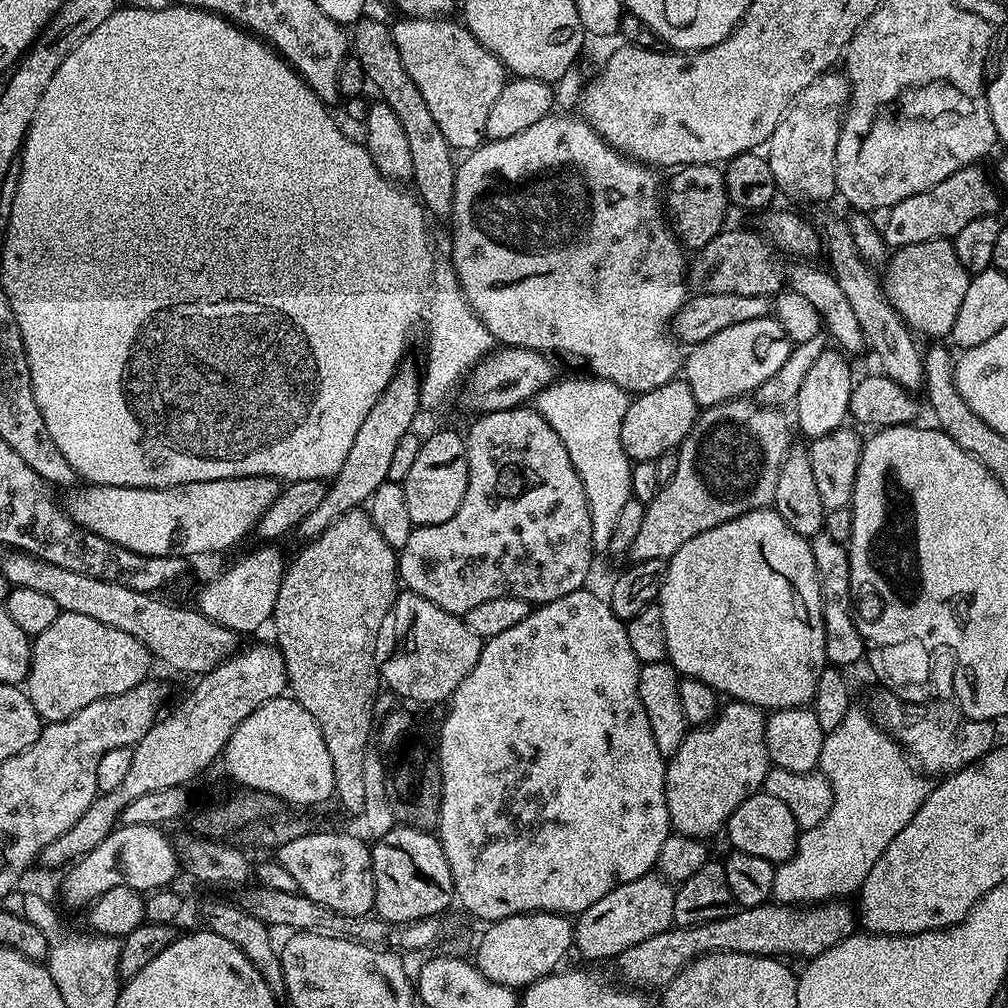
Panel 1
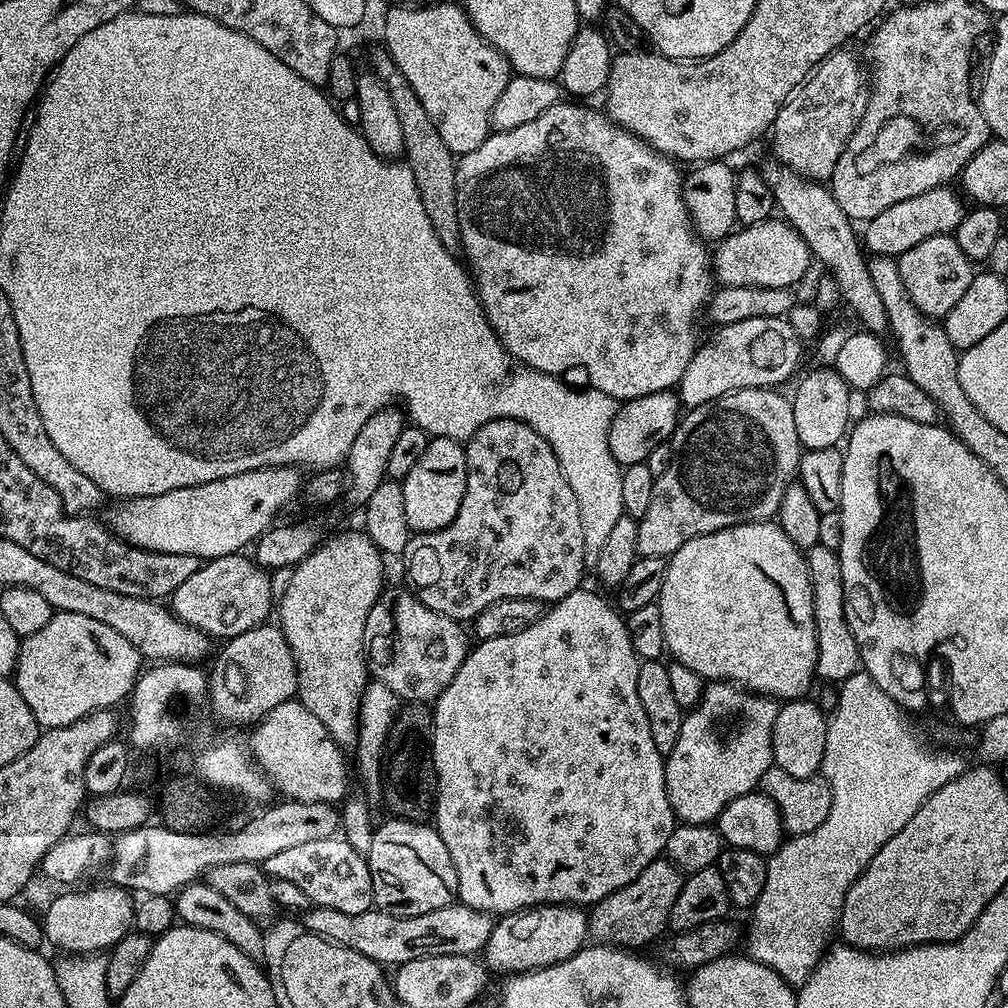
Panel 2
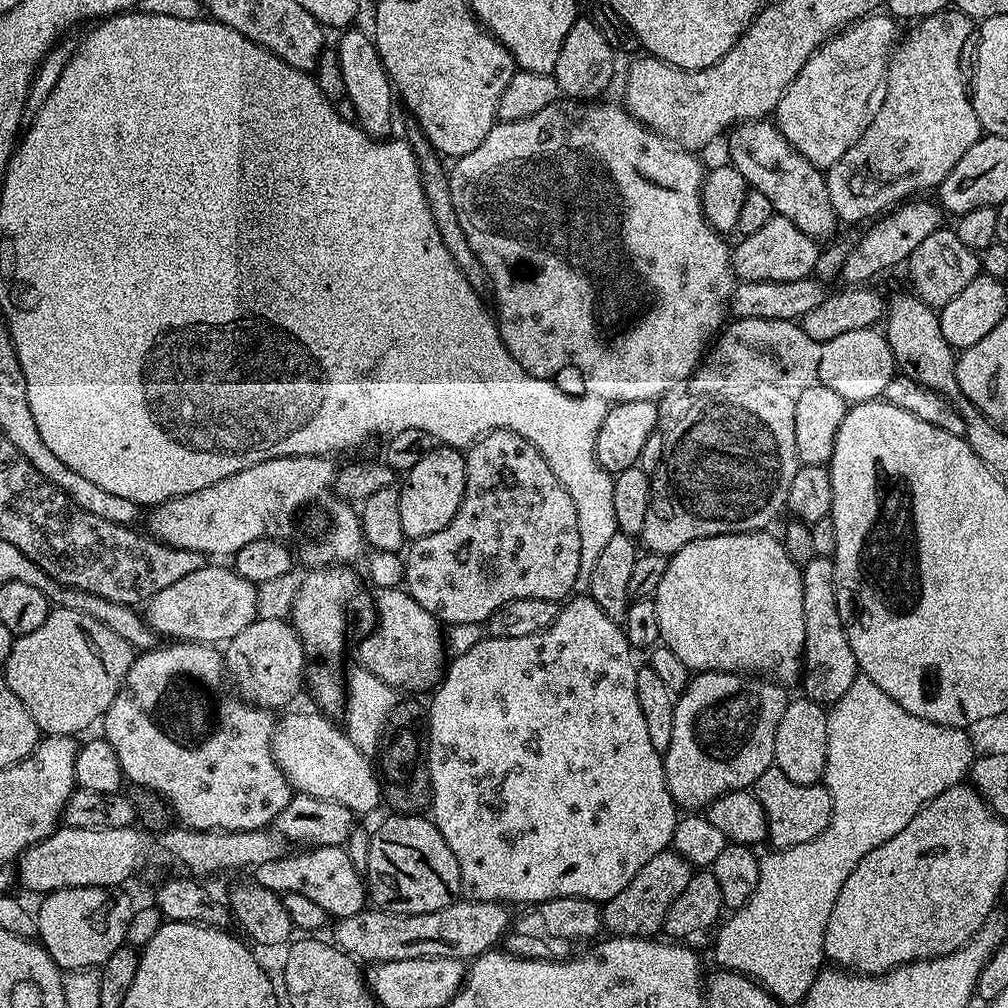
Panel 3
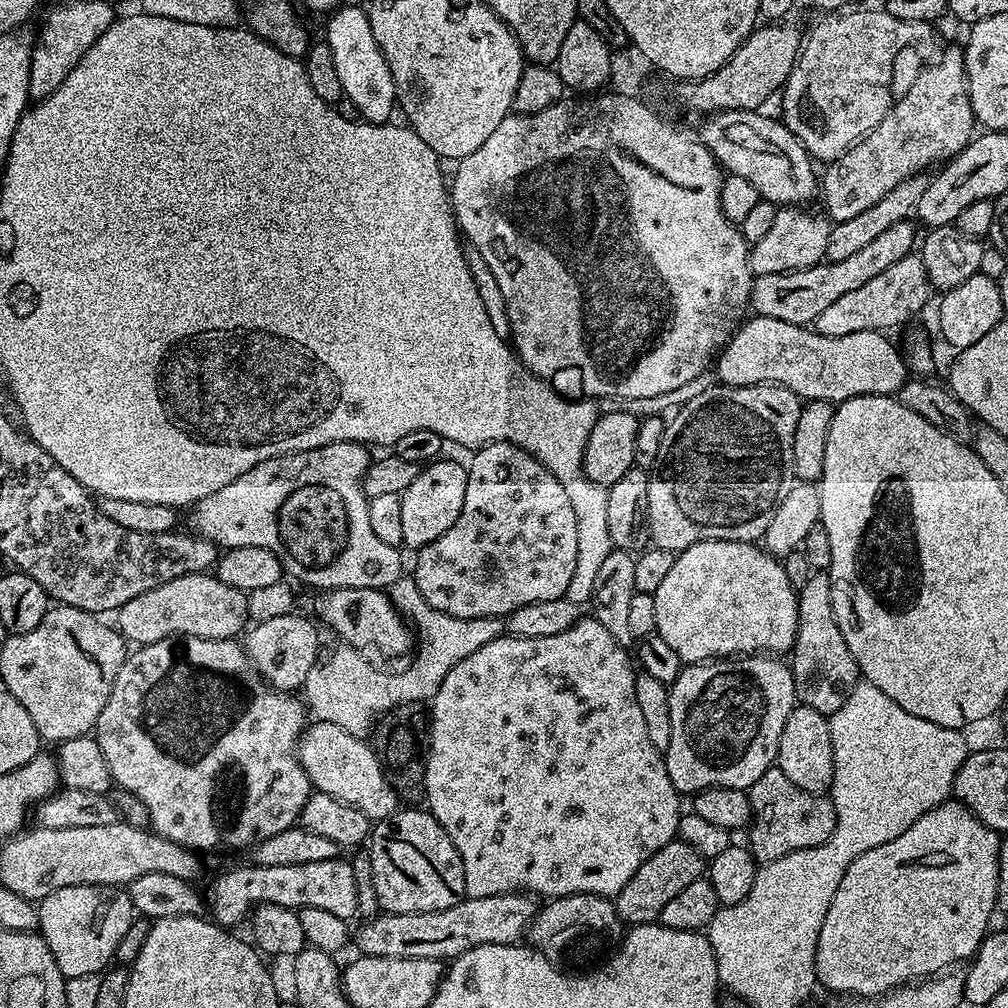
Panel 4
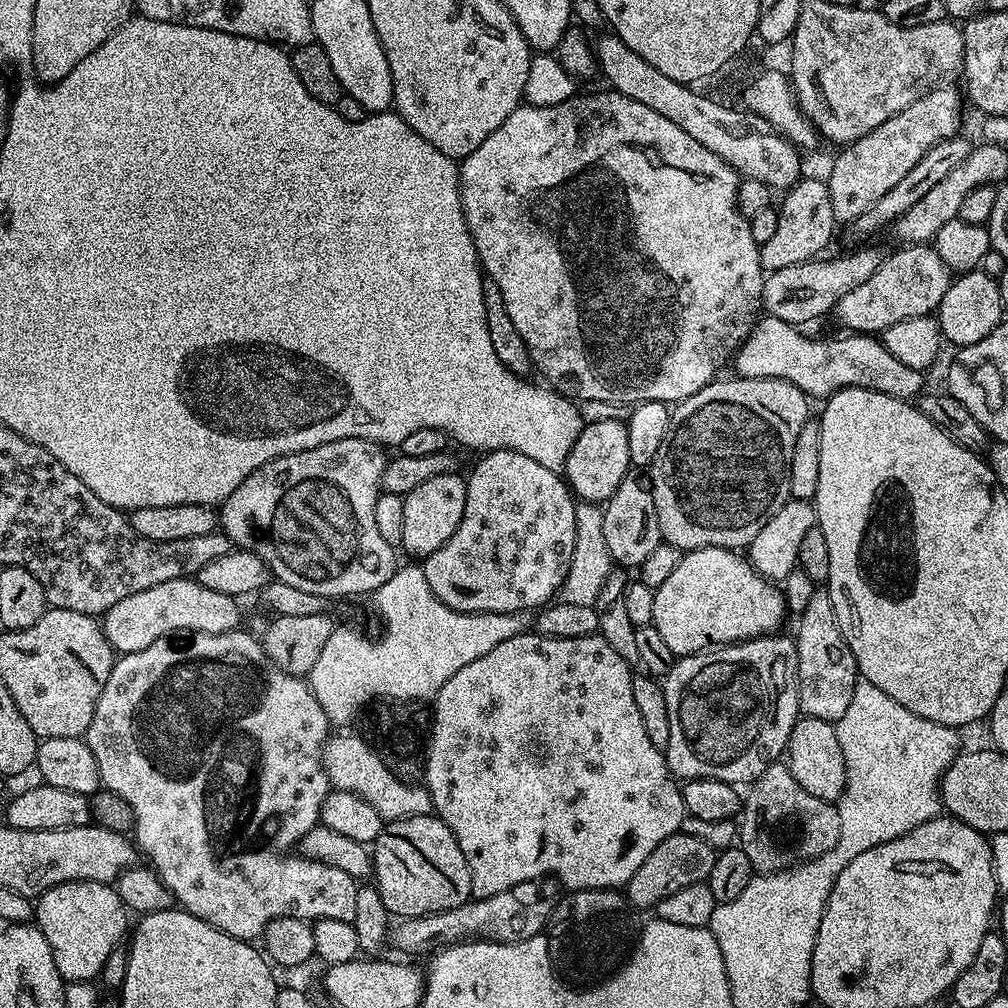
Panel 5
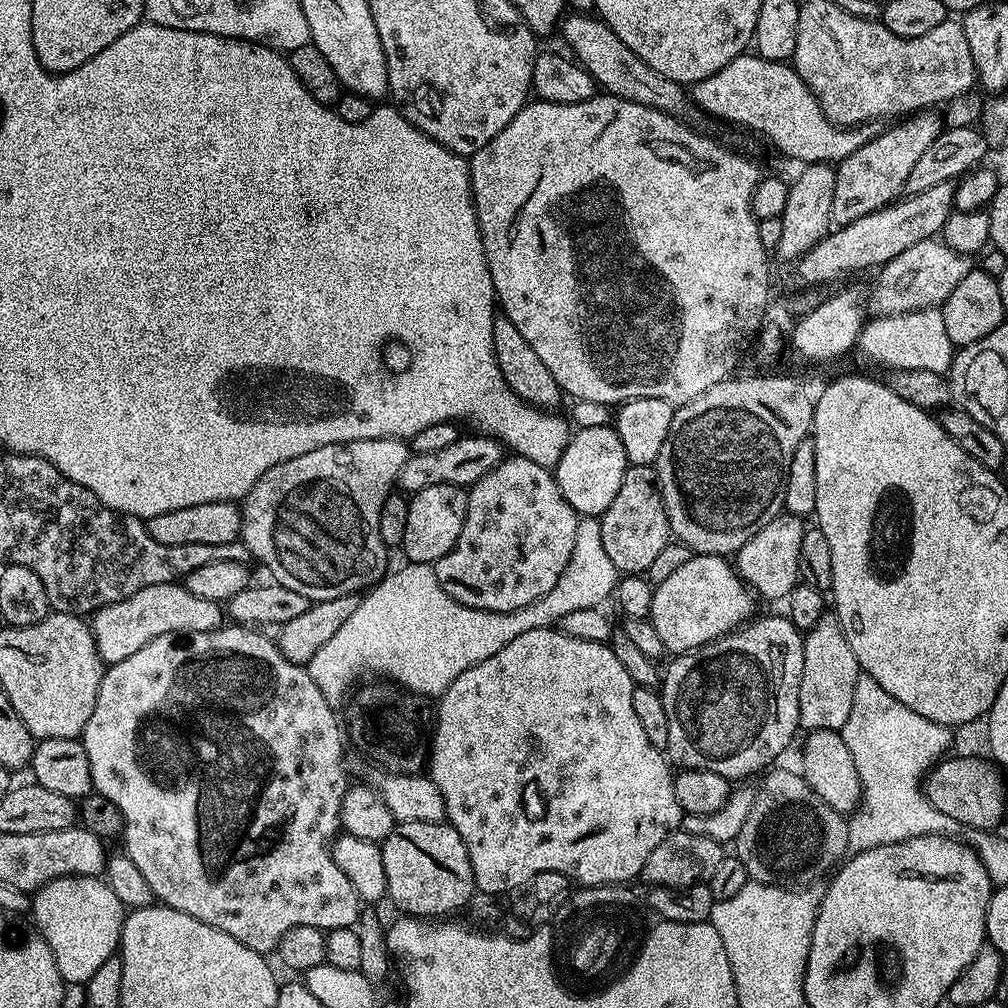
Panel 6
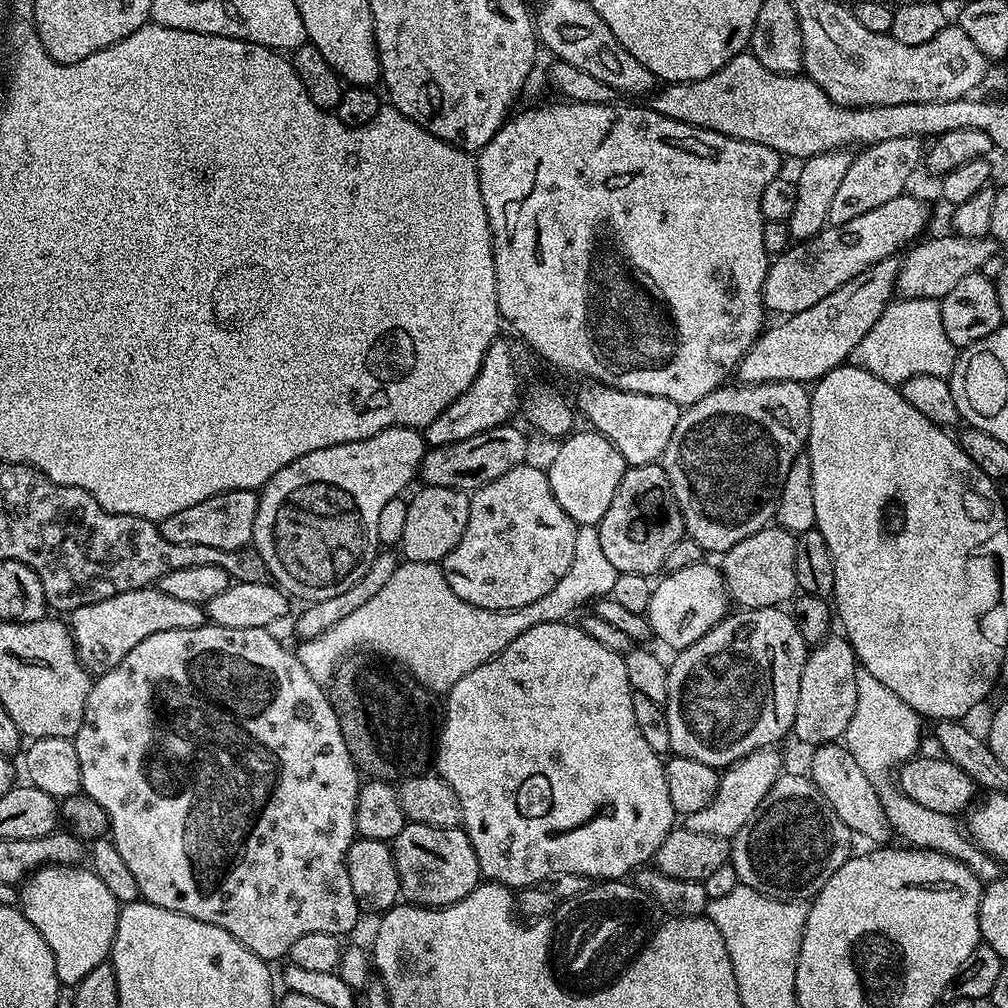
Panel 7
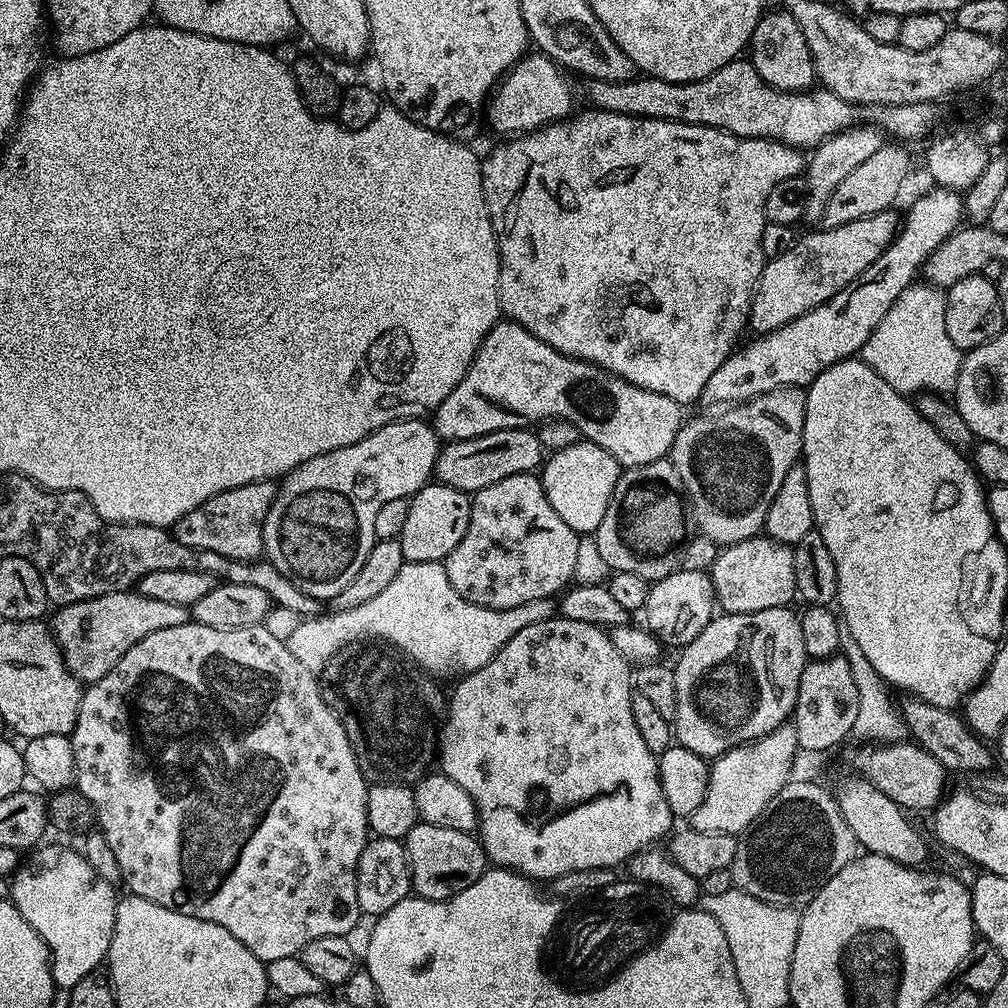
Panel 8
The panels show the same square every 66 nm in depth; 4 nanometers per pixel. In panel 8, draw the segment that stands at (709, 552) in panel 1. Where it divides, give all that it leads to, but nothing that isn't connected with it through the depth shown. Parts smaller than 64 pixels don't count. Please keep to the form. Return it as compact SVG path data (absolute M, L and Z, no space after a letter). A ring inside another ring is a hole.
M675 571L649 587L642 609L642 616L648 619L648 631L664 646L689 644L691 640L698 638L698 634L702 634L702 630L712 621L714 615L711 575L708 572Z

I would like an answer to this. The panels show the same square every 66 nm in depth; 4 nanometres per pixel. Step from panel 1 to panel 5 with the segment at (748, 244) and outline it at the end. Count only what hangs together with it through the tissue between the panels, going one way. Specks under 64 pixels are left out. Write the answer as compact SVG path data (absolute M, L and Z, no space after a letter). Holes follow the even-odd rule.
M801 178L783 193L784 205L779 205L778 227L774 235L760 245L760 264L768 272L782 270L782 266L804 264L817 259L832 240L832 231L838 228L834 210L830 206L830 190L823 179Z

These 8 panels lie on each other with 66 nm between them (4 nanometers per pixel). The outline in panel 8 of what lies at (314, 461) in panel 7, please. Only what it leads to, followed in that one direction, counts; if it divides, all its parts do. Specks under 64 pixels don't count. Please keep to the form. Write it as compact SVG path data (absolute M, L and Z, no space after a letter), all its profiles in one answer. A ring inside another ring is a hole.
M427 419L395 420L371 432L365 440L345 448L330 450L302 462L293 472L283 477L274 502L264 523L264 553L269 564L286 574L298 590L321 602L335 601L336 597L354 582L354 574L362 570L366 554L376 545L374 518L386 502L394 498L411 498L433 479L436 460L440 457L442 441Z

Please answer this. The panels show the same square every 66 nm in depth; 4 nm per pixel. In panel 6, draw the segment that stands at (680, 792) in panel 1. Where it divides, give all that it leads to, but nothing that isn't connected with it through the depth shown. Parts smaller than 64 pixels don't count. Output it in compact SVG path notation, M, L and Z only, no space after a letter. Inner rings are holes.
M787 615L758 616L693 652L677 655L673 659L676 661L663 669L662 695L666 722L670 722L666 756L677 769L714 770L714 774L722 774L729 782L737 782L743 776L763 773L776 762L771 760L778 759L787 750L788 743L798 733L803 635Z

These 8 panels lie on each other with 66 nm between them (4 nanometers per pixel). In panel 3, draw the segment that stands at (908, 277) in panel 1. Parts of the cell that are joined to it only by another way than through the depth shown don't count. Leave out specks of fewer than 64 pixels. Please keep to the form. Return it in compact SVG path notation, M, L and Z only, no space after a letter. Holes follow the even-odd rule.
M948 226L940 227L918 245L918 250L914 250L906 262L907 268L912 279L911 291L935 310L944 308L950 298L955 298L965 286L970 286L974 277L982 272L977 252L964 245L958 234Z

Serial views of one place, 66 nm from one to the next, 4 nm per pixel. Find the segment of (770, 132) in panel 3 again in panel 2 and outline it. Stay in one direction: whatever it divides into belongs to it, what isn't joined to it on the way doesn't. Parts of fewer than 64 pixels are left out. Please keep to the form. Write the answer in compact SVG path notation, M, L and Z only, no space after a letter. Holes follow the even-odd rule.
M769 158L762 165L762 171L766 186L776 199L779 215L788 221L790 227L798 230L798 234L802 234L813 257L825 264L829 275L835 276L843 303L848 303L853 314L860 319L859 327L873 336L883 337L889 331L886 309L874 290L866 254L858 239L857 229L856 232L852 229L855 228L852 219L844 213L842 206L838 206L831 191L823 183L800 176L775 158Z

